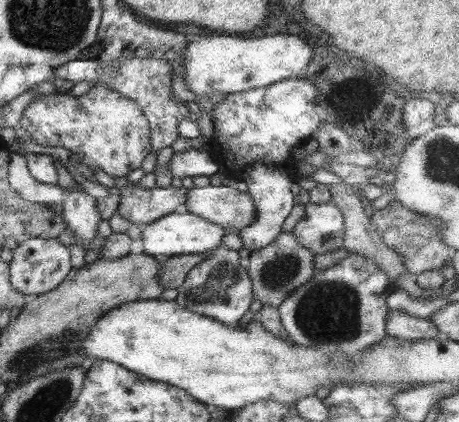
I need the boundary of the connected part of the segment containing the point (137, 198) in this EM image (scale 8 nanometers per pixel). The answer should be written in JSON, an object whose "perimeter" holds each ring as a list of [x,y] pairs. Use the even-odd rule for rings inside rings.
{"perimeter":[[[123,176],[113,180],[113,184],[119,189],[118,214],[139,227],[149,225],[165,214],[181,210],[186,200],[188,189],[182,187],[141,189],[130,184]]]}

